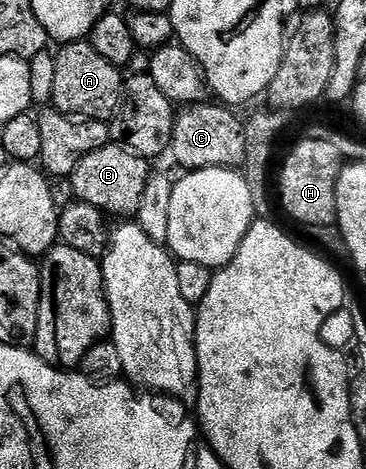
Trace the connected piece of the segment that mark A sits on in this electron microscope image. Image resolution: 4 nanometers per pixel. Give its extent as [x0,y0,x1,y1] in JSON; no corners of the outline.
[51,40,125,122]

